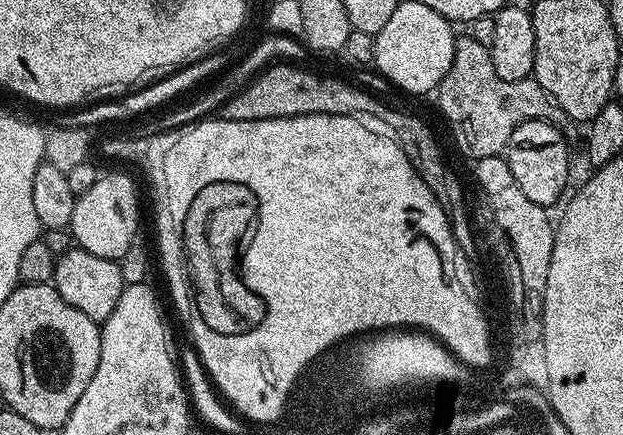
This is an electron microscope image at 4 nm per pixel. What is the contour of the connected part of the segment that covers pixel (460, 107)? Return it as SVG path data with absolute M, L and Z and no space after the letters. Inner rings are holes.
M468 33L457 35L451 67L437 87L435 98L442 117L449 122L449 131L458 149L470 155L473 161L502 154L511 141L511 133L527 121L538 119L559 128L564 128L567 123L563 109L559 109L536 79L503 81L503 77L495 73L495 65L491 65L489 49L479 45L479 41Z

